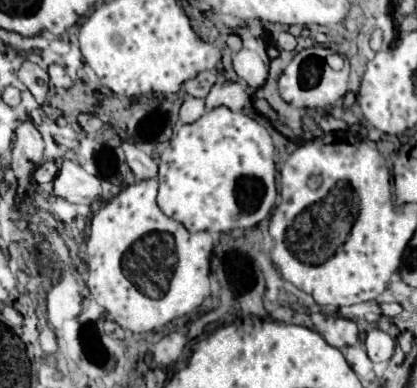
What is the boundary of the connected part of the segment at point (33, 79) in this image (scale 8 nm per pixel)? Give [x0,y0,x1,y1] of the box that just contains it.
[19,62,49,96]

